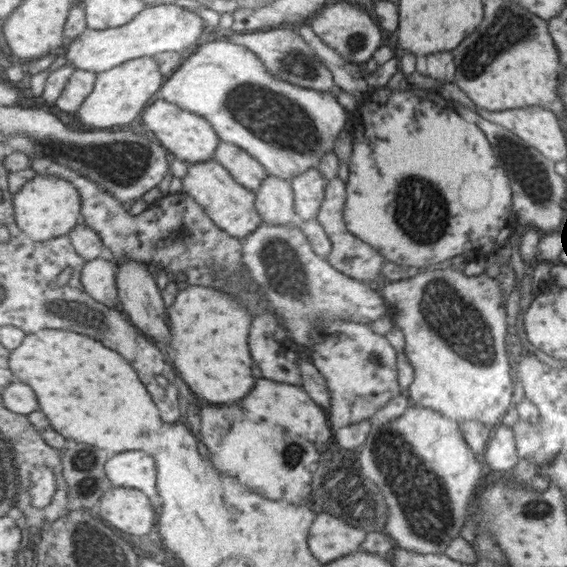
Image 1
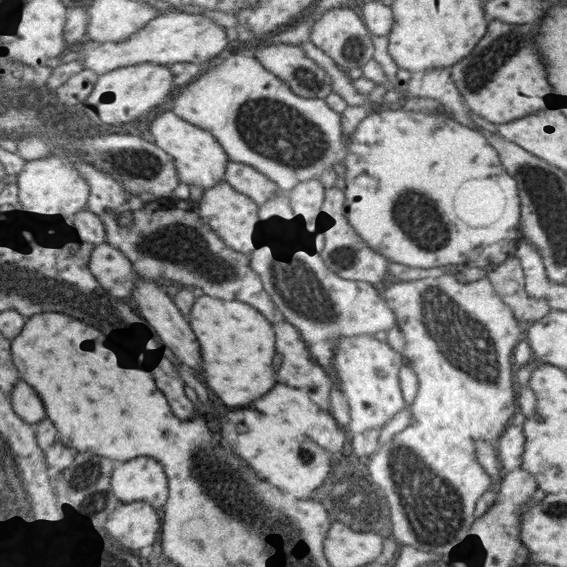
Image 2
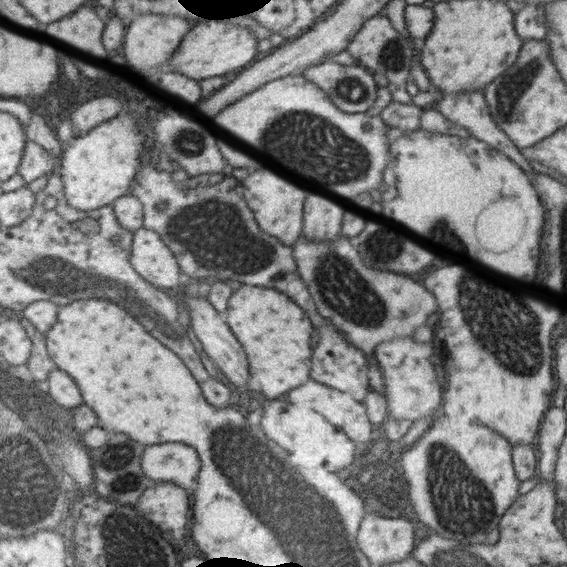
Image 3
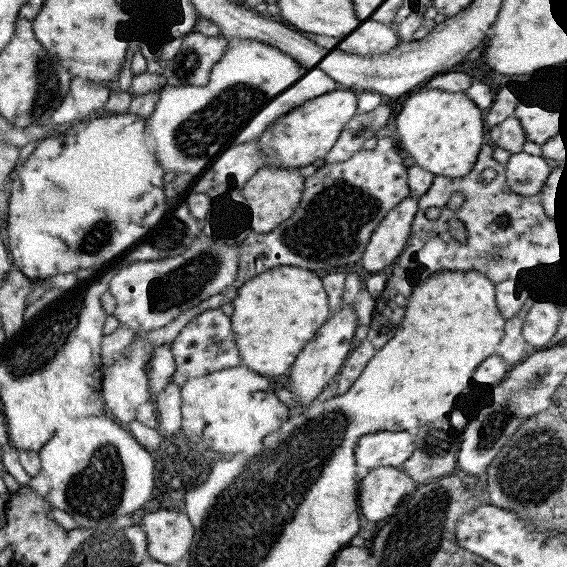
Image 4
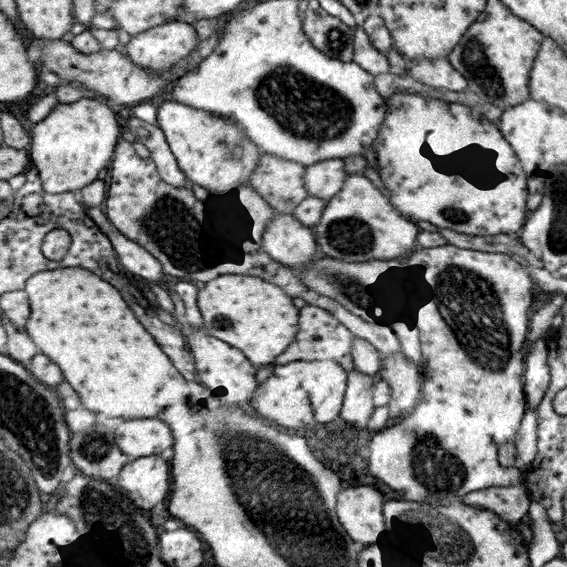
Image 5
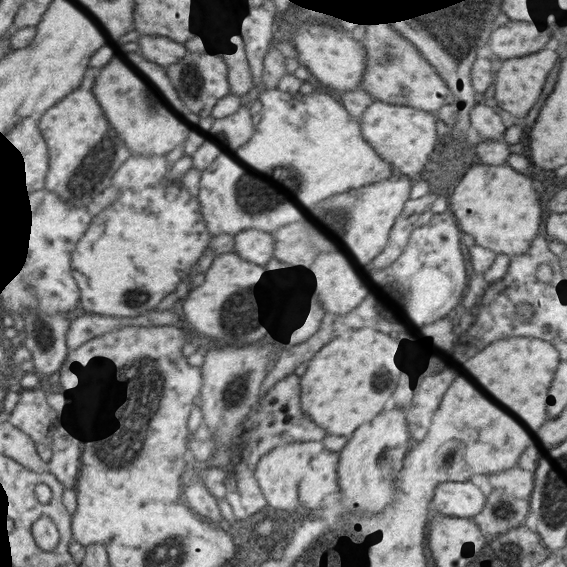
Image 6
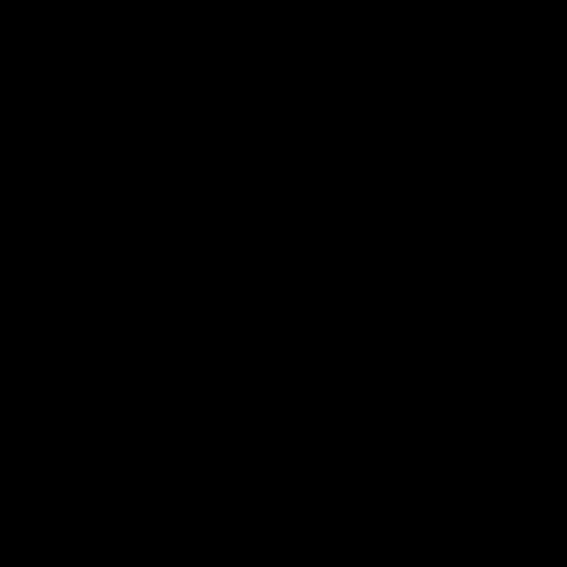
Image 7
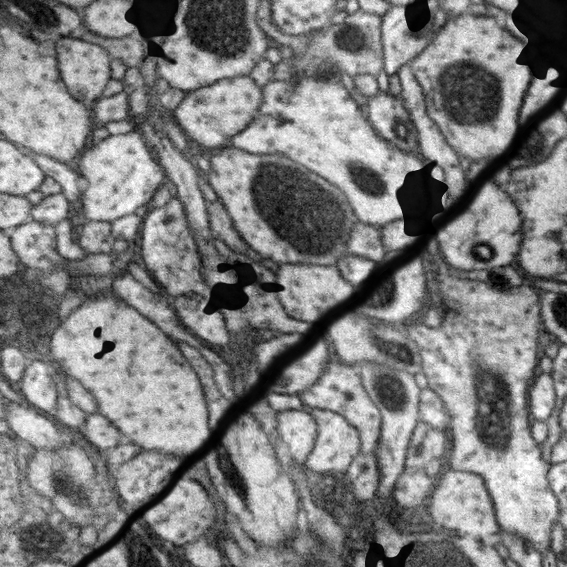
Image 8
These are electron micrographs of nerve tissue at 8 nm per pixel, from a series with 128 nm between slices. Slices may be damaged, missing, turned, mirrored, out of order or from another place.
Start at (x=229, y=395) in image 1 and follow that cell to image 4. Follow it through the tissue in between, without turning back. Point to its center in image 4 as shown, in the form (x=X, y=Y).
(x=273, y=313)

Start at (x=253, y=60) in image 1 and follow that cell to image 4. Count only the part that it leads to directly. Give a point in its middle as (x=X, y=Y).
(x=255, y=97)

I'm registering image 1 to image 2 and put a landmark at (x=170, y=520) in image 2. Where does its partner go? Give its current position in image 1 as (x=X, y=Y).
(x=171, y=515)

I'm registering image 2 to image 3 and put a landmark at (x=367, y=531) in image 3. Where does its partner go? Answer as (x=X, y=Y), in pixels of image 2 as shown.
(x=341, y=547)

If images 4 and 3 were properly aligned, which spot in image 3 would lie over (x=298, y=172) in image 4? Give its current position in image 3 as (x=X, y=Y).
(x=259, y=187)

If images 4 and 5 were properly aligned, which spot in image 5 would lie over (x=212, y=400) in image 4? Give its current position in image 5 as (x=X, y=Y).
(x=308, y=381)

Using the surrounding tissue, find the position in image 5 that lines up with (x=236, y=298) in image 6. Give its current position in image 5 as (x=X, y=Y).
(x=366, y=229)

